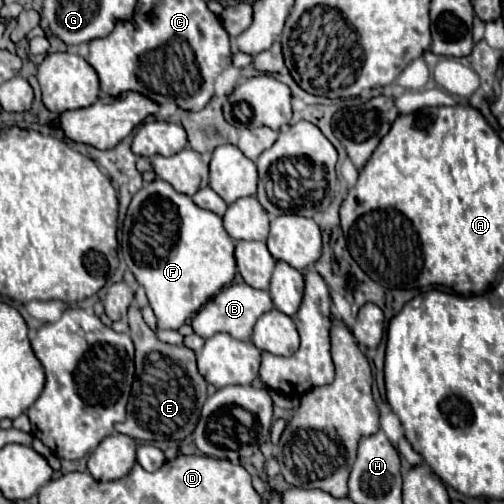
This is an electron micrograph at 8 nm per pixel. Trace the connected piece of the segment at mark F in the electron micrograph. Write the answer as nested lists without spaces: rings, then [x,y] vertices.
[[[161,178],[145,184],[129,204],[121,252],[127,268],[145,288],[157,316],[157,328],[179,330],[209,298],[235,278],[235,242],[225,232],[221,216],[195,206],[195,202],[173,190]]]

